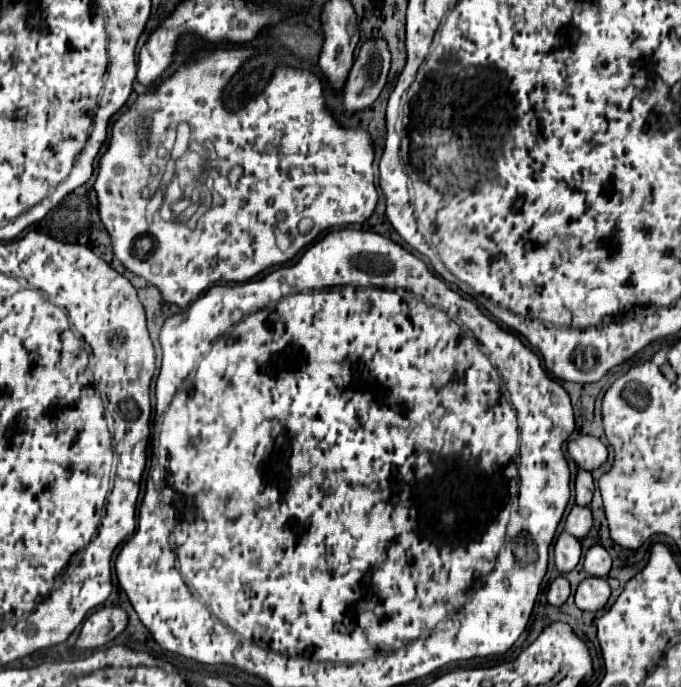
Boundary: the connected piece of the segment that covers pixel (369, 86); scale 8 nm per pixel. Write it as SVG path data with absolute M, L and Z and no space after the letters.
M382 38L362 44L358 58L344 86L344 112L360 112L374 104L386 84L390 70L390 52Z

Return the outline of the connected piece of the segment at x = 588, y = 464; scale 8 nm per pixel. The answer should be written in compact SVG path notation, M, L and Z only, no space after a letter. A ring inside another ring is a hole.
M582 434L580 438L568 442L568 456L578 464L578 468L592 472L608 460L608 450L598 438Z

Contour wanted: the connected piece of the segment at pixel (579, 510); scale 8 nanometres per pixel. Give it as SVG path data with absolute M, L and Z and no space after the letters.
M574 506L566 518L566 532L582 540L592 528L592 512L584 506Z

